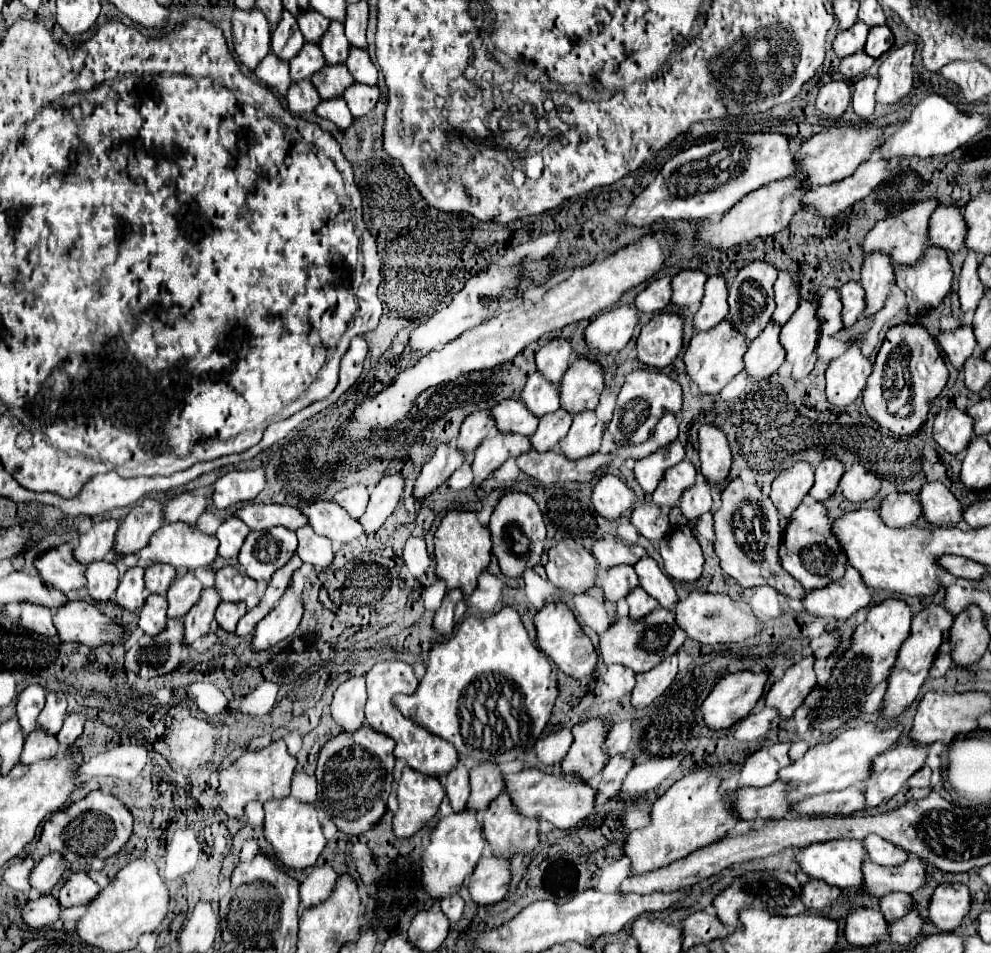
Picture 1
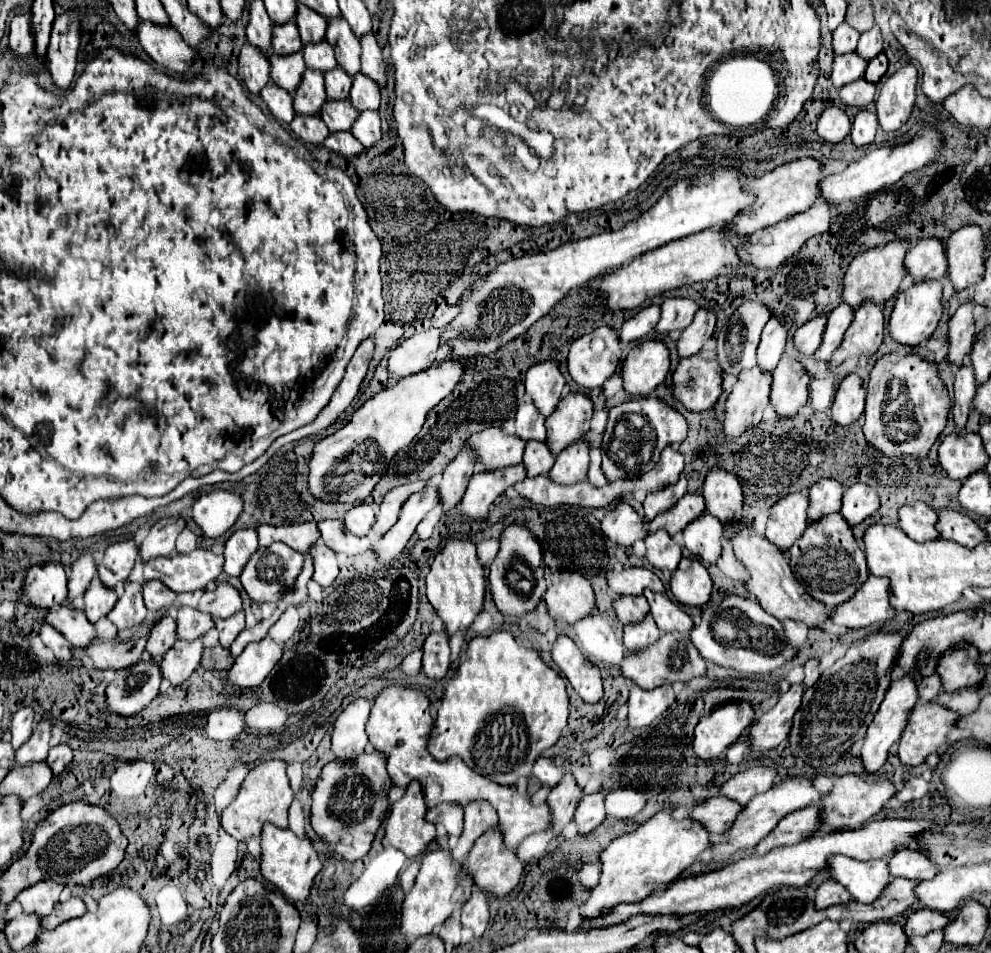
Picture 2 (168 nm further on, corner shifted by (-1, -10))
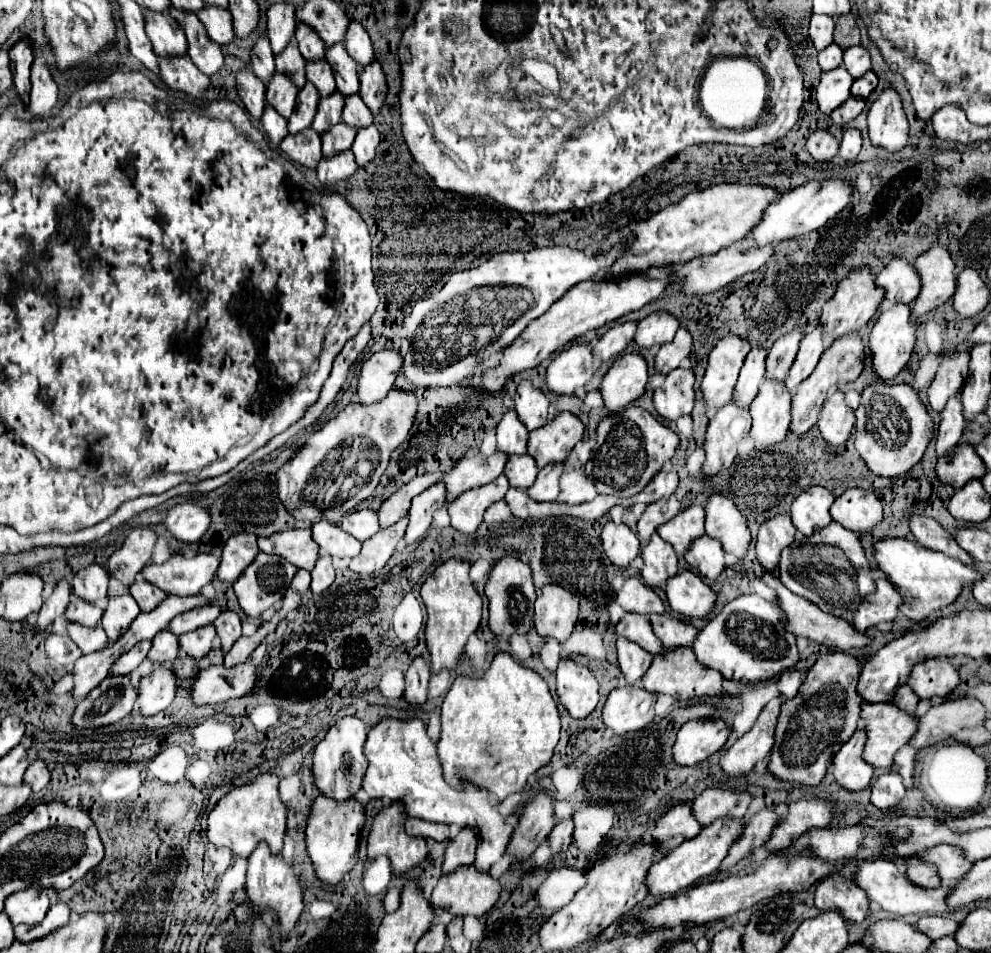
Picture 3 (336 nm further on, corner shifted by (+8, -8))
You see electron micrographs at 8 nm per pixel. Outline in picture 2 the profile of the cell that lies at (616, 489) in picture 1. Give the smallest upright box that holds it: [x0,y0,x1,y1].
[602,502,646,546]

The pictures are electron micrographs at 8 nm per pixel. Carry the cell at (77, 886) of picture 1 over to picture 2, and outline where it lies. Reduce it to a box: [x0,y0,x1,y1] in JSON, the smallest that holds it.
[42,898,88,930]

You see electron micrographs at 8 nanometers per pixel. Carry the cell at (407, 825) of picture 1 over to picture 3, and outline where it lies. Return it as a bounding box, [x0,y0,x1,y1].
[367,802,427,876]

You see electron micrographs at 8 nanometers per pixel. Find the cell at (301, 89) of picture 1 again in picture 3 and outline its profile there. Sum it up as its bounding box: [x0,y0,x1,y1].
[279,130,321,168]

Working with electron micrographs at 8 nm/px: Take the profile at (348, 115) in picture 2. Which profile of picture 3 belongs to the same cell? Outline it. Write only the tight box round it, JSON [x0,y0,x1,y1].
[321,122,357,158]

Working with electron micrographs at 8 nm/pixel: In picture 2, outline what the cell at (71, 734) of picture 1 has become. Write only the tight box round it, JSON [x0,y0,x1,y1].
[48,744,74,776]

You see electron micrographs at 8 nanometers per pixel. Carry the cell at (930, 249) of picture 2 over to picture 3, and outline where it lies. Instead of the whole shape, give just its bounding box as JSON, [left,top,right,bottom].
[875,258,921,304]

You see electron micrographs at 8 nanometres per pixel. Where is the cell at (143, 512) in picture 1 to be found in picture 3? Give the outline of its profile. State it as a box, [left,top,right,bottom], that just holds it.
[71,564,109,602]

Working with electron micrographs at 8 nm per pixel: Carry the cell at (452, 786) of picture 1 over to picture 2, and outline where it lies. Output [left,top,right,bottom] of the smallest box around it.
[426,804,464,836]

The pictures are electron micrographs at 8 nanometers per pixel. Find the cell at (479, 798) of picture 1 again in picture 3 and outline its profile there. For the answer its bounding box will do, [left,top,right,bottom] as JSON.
[443,828,477,874]

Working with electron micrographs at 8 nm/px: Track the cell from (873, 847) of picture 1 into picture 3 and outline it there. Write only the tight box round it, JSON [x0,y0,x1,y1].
[921,844,973,884]

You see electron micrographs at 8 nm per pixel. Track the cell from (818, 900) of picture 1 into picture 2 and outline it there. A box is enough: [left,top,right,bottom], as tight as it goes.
[814,880,850,910]

